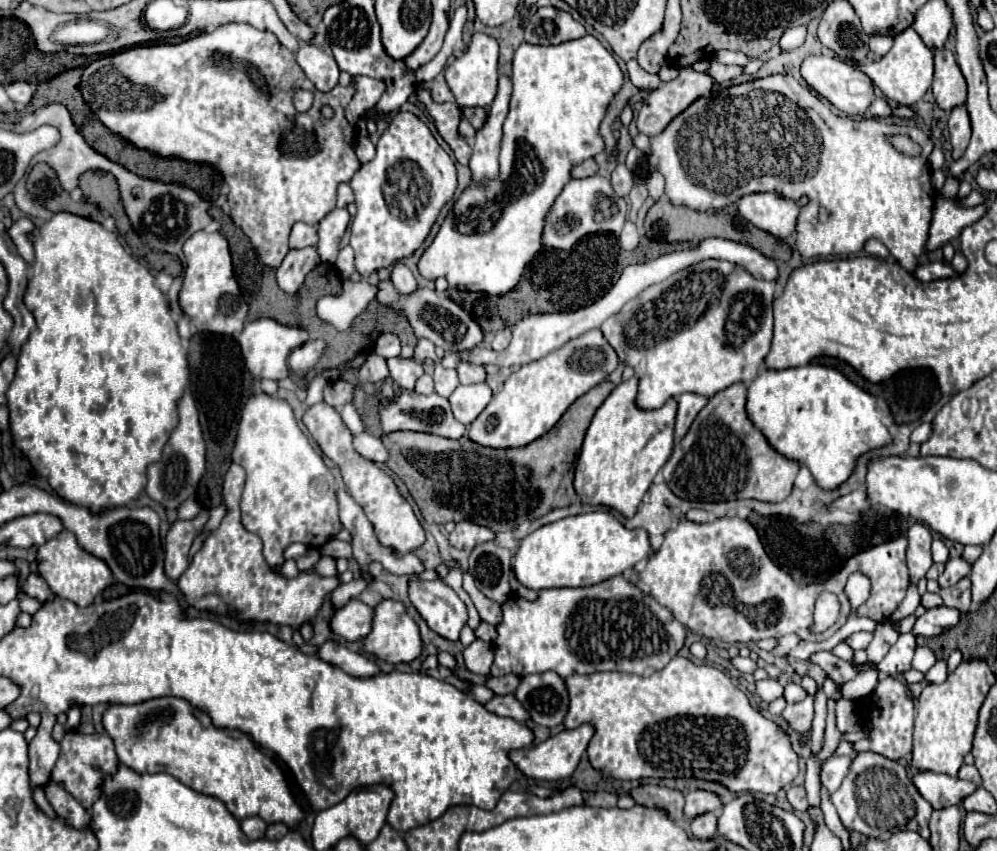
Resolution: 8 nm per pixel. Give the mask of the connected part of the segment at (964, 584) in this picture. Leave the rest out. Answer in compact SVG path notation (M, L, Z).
M960 579L954 587L940 589L940 597L946 607L958 609L960 613L966 613L970 609L970 579Z

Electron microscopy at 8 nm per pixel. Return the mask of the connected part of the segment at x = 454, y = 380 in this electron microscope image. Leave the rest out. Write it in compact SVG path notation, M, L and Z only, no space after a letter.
M440 363L434 371L434 389L442 397L450 397L450 393L458 387L458 375L454 369L444 369Z

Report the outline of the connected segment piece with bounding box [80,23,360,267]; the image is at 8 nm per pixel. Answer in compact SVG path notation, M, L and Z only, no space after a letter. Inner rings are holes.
M228 23L228 25L222 25L218 27L216 31L212 33L202 33L198 37L192 37L184 43L176 43L176 45L148 45L148 47L132 47L132 49L126 49L126 51L118 51L118 53L112 53L112 55L106 55L106 57L100 57L96 61L92 61L86 69L84 69L84 75L82 75L82 83L80 83L80 91L82 91L82 97L86 101L86 105L90 107L90 111L102 121L104 127L108 127L108 131L112 131L112 135L118 135L120 139L124 139L126 143L134 145L134 147L140 147L140 149L146 149L146 151L152 151L152 155L164 155L164 159L188 159L190 163L208 163L212 167L216 167L216 171L220 171L224 183L230 187L230 193L228 193L228 205L230 205L230 217L232 221L244 231L244 235L250 239L252 247L256 249L258 257L262 263L266 263L268 267L278 267L284 259L284 255L288 253L288 235L290 235L290 229L296 221L304 221L304 223L312 223L316 225L324 215L328 215L334 207L336 207L336 187L342 183L342 181L350 181L352 175L360 169L360 161L356 157L356 131L354 127L348 123L346 119L346 133L344 133L344 109L346 105L350 103L352 95L354 95L354 85L348 85L348 87L342 87L342 85L336 85L332 91L328 93L322 93L318 91L310 81L308 77L304 75L304 71L300 69L300 65L296 63L296 57L292 51L288 51L278 39L276 35L272 35L270 31L258 31L254 29L252 25L246 25L246 23ZM286 67L296 67L296 79L300 79L296 83L296 79L288 77L286 75ZM296 85L298 89L310 89L314 93L314 103L312 107L306 111L306 113L298 113L294 109L294 103L292 103L292 97L296 93ZM328 105L334 109L334 117L332 119L326 119L322 117L320 109Z

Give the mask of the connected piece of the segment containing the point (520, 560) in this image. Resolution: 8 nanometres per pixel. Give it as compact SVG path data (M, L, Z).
M610 511L582 513L548 523L526 535L514 551L516 579L534 591L554 587L586 587L622 575L652 553L644 529L626 529Z

